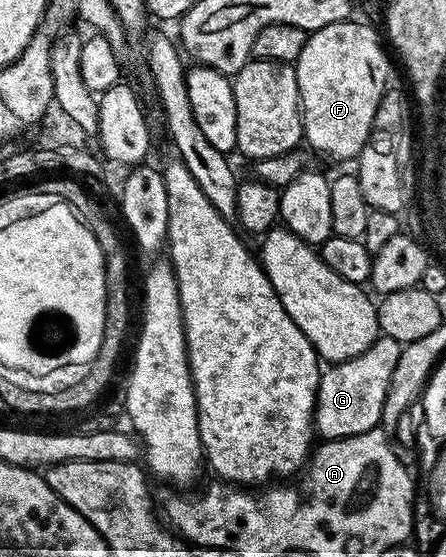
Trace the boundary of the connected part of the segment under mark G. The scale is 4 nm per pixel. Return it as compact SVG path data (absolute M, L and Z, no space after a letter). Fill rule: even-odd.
M382 335L364 353L323 370L314 402L314 428L323 440L356 436L381 424L384 398L402 348L396 340Z

